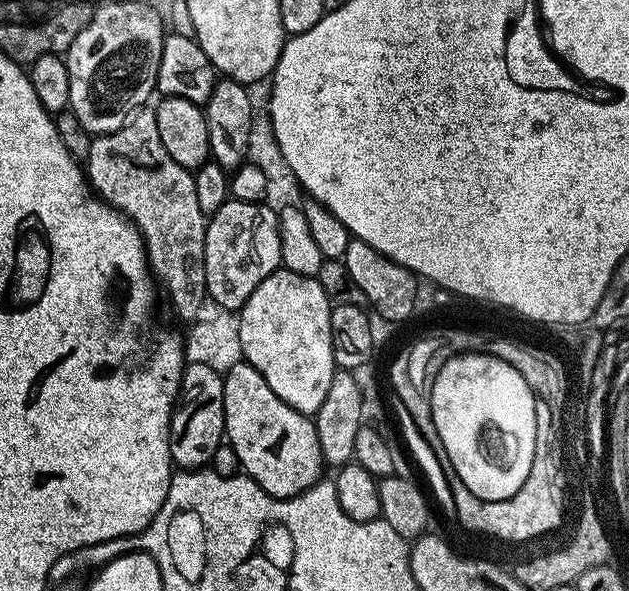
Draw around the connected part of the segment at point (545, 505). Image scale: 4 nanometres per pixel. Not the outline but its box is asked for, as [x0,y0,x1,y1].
[442,429,558,543]

